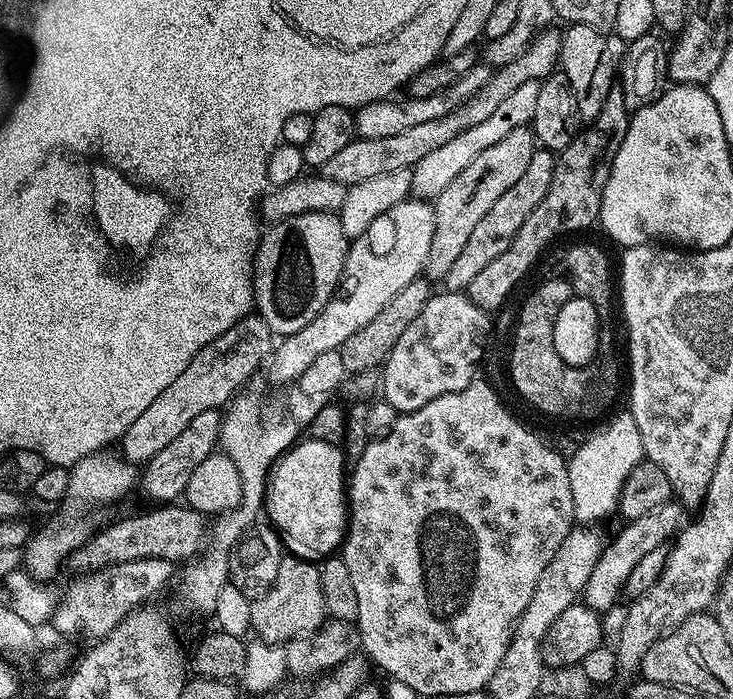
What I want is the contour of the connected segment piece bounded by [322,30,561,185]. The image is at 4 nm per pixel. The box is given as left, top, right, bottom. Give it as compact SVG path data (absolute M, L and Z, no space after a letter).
M545 30L537 35L536 41L527 48L514 62L497 69L490 80L478 92L474 98L470 98L458 110L446 114L446 118L434 118L434 122L421 122L411 130L405 130L403 134L394 134L391 138L357 138L352 141L339 154L334 154L330 162L326 162L322 169L322 174L331 180L337 180L343 184L357 184L367 182L370 178L378 178L378 174L390 174L393 170L412 168L426 154L431 154L433 150L439 150L446 142L451 142L456 135L462 134L462 130L470 130L470 126L478 126L494 110L498 110L498 105L506 102L518 86L525 85L526 82L544 80L557 71L560 59L560 37L561 33L556 30Z

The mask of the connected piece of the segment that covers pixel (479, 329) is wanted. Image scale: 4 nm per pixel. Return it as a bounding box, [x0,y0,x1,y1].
[382,291,490,413]

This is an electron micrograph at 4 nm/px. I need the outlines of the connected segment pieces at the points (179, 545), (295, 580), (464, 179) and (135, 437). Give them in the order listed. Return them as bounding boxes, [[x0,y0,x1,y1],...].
[[66,502,210,574],[251,555,326,645],[426,127,538,281],[118,314,274,466]]

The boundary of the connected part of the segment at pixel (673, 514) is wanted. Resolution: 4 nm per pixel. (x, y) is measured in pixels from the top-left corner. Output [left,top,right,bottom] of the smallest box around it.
[582,502,682,614]

